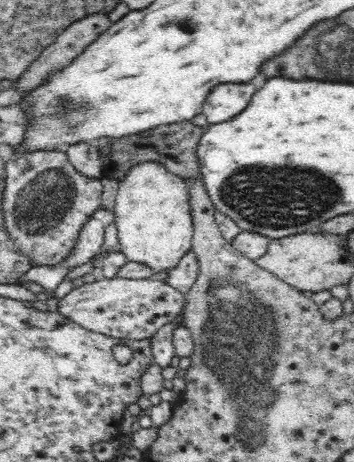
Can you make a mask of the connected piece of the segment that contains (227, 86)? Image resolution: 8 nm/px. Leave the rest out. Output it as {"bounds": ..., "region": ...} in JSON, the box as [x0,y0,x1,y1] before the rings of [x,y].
{"bounds":[202,83,256,125],"region":[[[223,83],[217,85],[203,105],[202,114],[205,115],[209,125],[225,123],[233,119],[241,111],[247,109],[247,103],[256,93],[255,85],[239,85],[237,83]]]}

